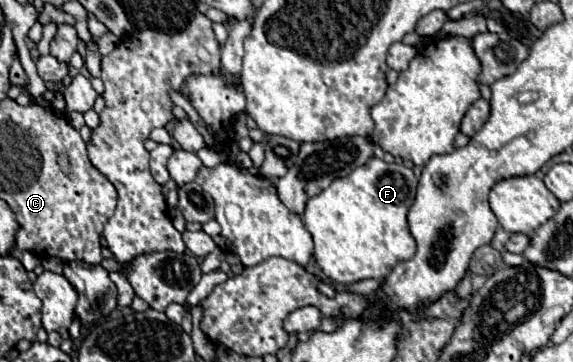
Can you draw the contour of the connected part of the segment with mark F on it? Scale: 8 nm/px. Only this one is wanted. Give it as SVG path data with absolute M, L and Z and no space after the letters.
M370 157L368 163L354 169L350 175L332 181L328 189L312 197L306 205L302 221L304 221L304 227L314 237L314 259L318 267L332 281L342 285L352 285L362 279L384 279L396 263L412 259L416 251L416 243L408 231L406 215L414 203L416 185L418 185L418 179L412 173L412 169L398 163L386 163L378 157Z

